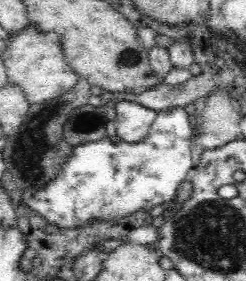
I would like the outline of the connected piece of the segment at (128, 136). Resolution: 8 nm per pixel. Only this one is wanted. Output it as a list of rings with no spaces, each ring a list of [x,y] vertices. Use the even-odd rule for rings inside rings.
[[[120,100],[114,105],[116,134],[127,143],[137,143],[149,135],[157,112],[133,100]]]

